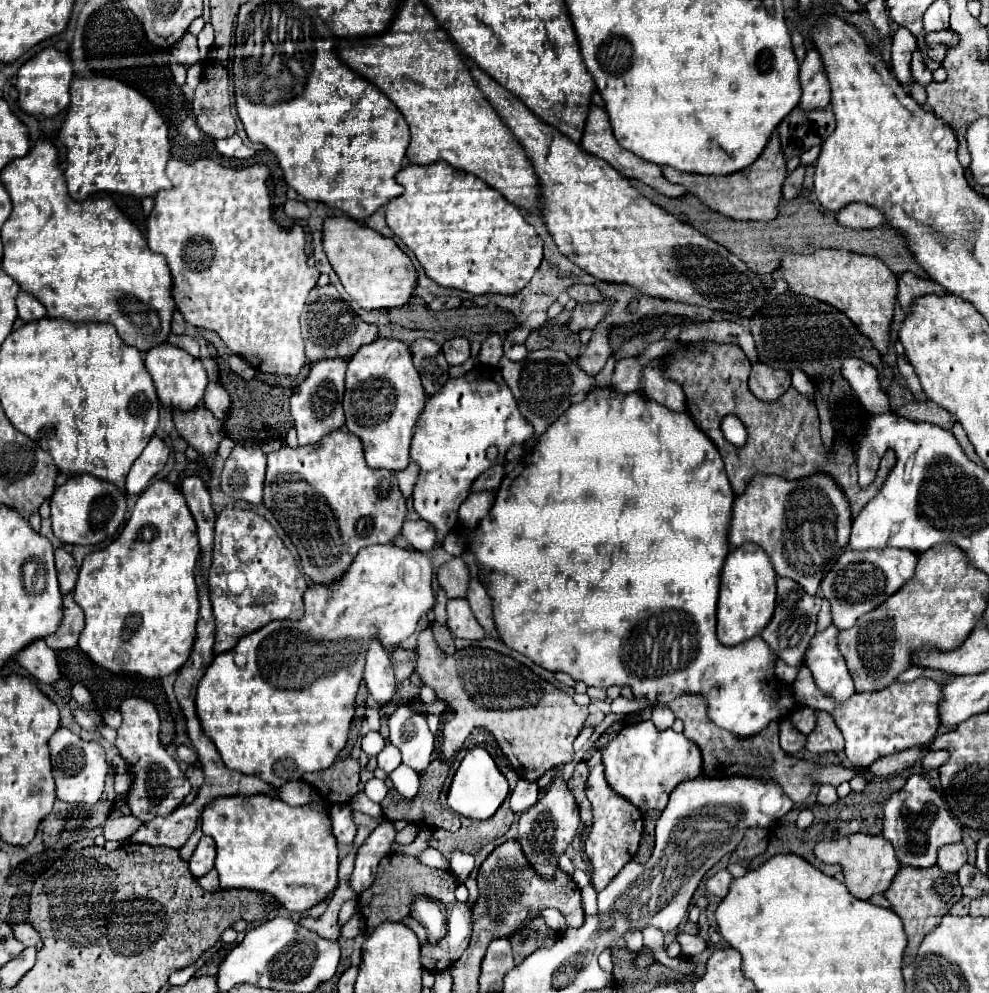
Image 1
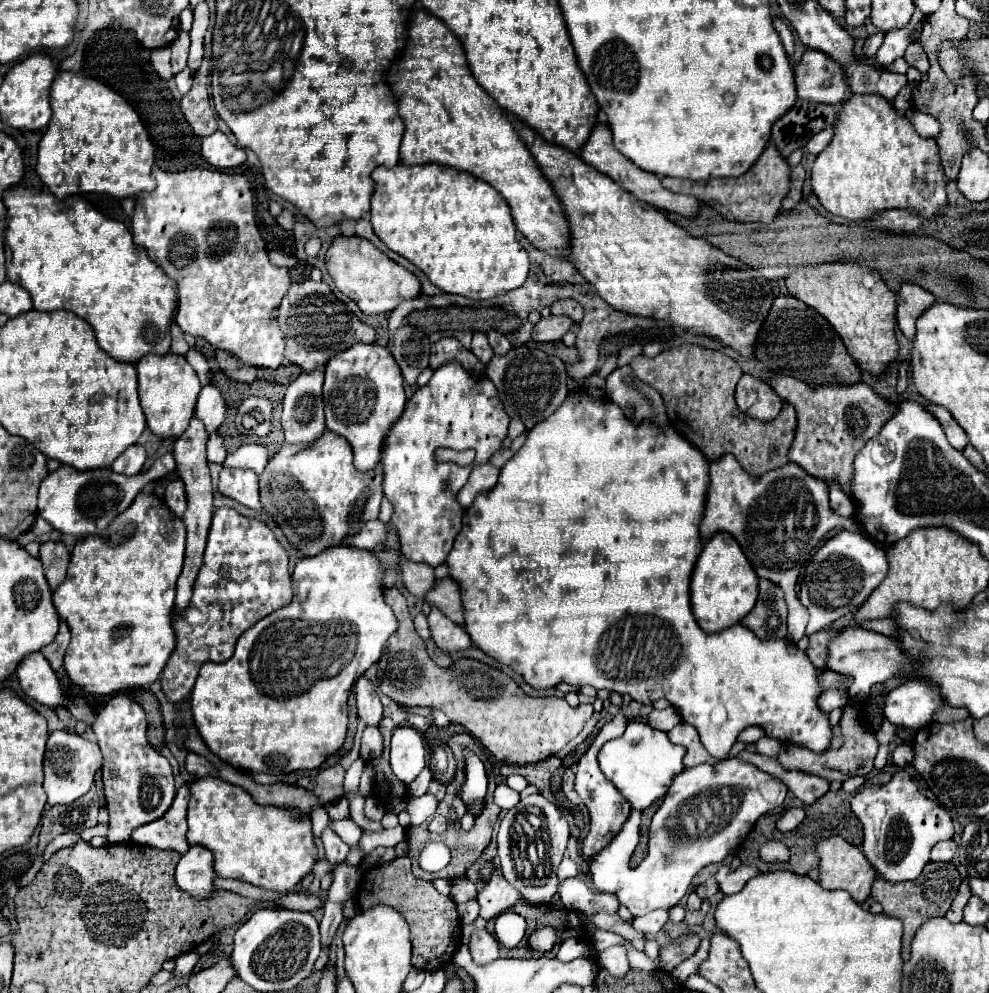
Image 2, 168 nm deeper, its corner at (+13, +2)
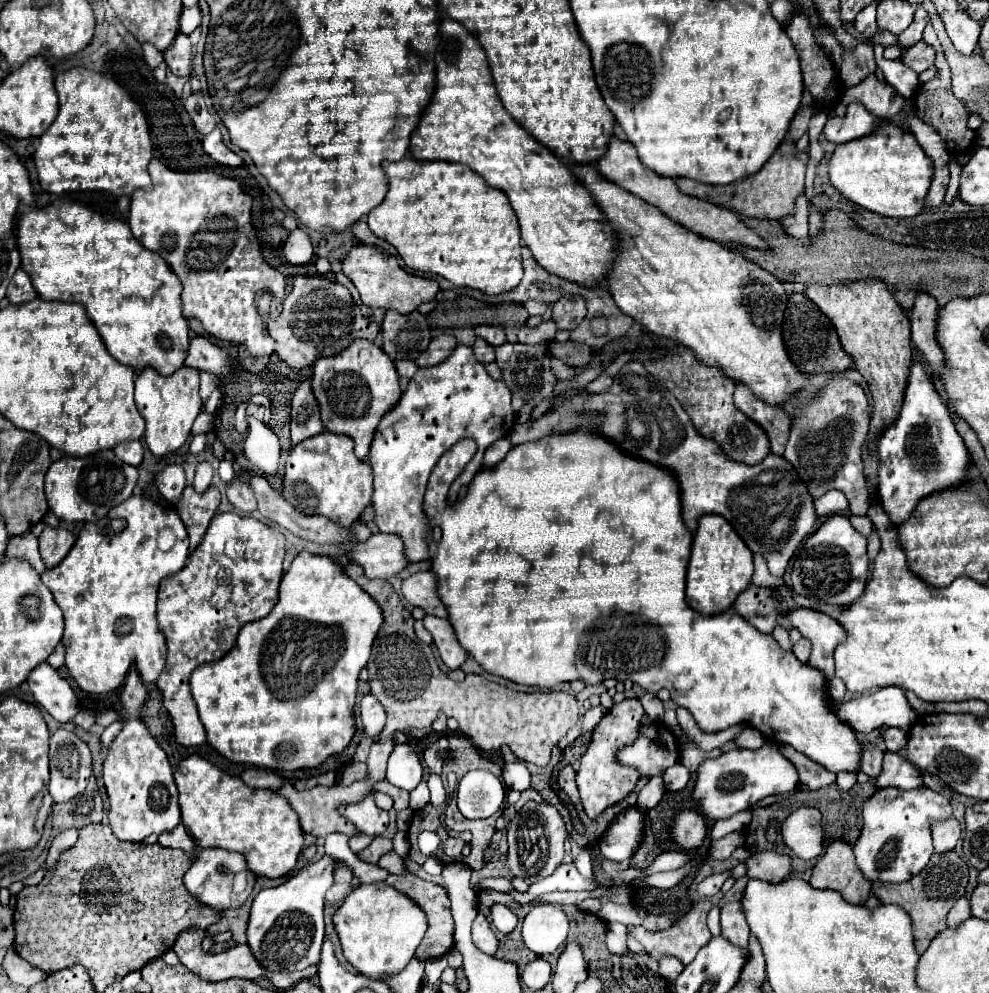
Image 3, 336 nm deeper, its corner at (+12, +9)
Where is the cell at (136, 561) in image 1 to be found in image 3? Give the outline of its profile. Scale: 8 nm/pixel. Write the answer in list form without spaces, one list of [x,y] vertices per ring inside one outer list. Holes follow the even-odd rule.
[[[133,495],[133,497],[129,497],[123,505],[117,505],[115,509],[111,509],[111,513],[107,513],[107,517],[99,519],[97,523],[85,523],[85,527],[81,529],[81,533],[79,533],[79,537],[77,537],[77,543],[73,545],[71,553],[69,553],[59,565],[55,565],[53,569],[47,569],[47,571],[41,575],[43,585],[47,585],[47,587],[51,589],[53,597],[55,597],[55,603],[63,609],[63,615],[65,615],[65,633],[63,633],[65,665],[67,665],[71,677],[75,679],[75,683],[77,683],[77,687],[79,687],[81,691],[93,693],[93,695],[111,693],[111,691],[115,691],[115,689],[119,689],[119,687],[123,685],[123,681],[125,681],[125,677],[129,675],[131,669],[139,673],[139,677],[141,677],[143,683],[155,683],[155,681],[157,681],[157,677],[159,677],[161,671],[163,671],[163,649],[165,649],[165,641],[161,639],[161,633],[159,633],[159,629],[157,629],[157,617],[155,617],[155,603],[157,603],[159,583],[161,583],[161,579],[167,577],[169,573],[179,571],[179,569],[183,567],[183,563],[187,561],[187,557],[189,557],[189,535],[187,535],[187,529],[185,529],[183,521],[177,517],[177,511],[175,511],[175,509],[163,509],[161,505],[155,505],[153,501],[149,501],[149,499],[145,499],[145,497]],[[165,527],[171,527],[171,529],[175,531],[175,535],[177,535],[177,541],[175,541],[173,549],[167,551],[167,553],[161,551],[161,549],[157,547],[157,535],[159,535],[159,531],[165,529]]]

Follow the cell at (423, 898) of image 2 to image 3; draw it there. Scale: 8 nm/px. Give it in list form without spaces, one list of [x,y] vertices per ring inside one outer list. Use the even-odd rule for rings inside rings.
[[[413,873],[389,875],[387,883],[391,883],[391,887],[395,887],[401,893],[409,895],[411,899],[415,899],[421,905],[421,909],[425,909],[429,929],[427,929],[427,933],[425,933],[425,937],[423,937],[423,941],[421,941],[421,945],[417,949],[417,957],[421,961],[429,961],[429,959],[437,959],[437,957],[445,955],[453,947],[453,917],[451,917],[451,905],[449,905],[447,891],[443,887],[439,887],[437,883],[431,883],[431,881],[415,877]]]

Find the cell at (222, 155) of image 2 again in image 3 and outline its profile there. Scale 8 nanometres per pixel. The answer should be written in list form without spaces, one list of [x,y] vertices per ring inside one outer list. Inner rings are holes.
[[[215,129],[209,135],[205,135],[203,139],[203,149],[205,153],[219,165],[227,165],[227,167],[239,167],[243,163],[243,159],[239,155],[235,155],[233,151],[227,149],[227,145],[223,143],[221,131]]]

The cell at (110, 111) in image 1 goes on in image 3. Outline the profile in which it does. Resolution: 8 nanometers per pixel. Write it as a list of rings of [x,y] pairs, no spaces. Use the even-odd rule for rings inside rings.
[[[75,67],[57,75],[55,89],[59,95],[59,115],[39,137],[39,147],[33,155],[41,189],[55,195],[73,191],[107,191],[117,197],[131,195],[135,189],[149,191],[151,177],[147,173],[147,165],[153,155],[153,143],[149,137],[145,113],[135,103],[135,99],[117,81],[83,67]]]

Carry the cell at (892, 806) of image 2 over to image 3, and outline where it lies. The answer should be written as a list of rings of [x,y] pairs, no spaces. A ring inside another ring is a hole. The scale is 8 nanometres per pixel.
[[[929,787],[915,789],[877,789],[863,803],[863,829],[853,845],[857,867],[869,881],[903,883],[917,875],[933,855],[931,821],[951,817],[949,799],[931,791]]]

